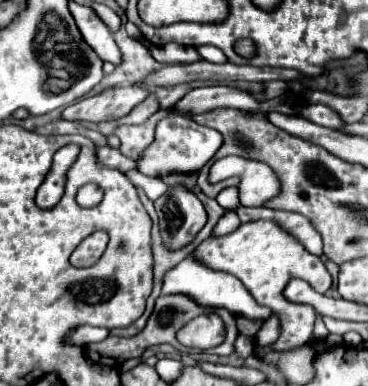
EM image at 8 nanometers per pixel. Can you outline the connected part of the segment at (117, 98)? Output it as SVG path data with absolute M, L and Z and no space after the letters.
M137 85L125 87L109 87L97 95L89 95L63 111L63 119L67 121L109 121L127 115L139 101L143 101L147 91Z

